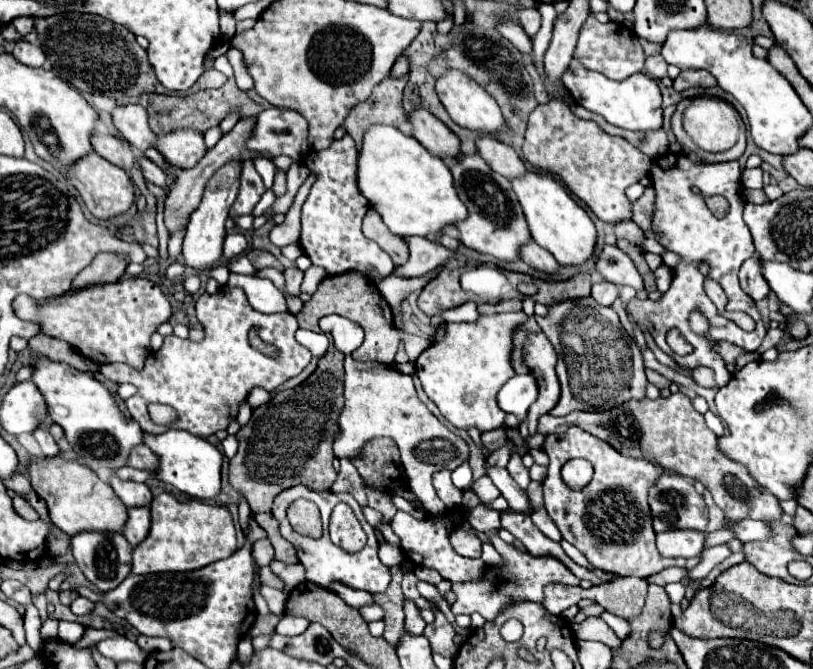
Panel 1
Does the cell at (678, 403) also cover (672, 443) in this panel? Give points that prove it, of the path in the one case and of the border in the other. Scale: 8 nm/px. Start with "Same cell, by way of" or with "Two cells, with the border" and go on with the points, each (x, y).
Same cell, by way of (670, 442)

